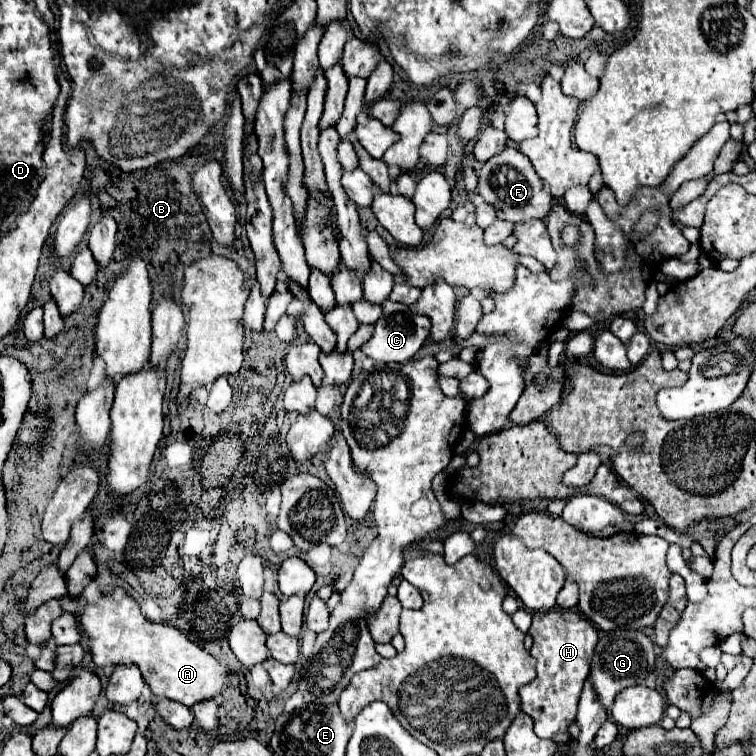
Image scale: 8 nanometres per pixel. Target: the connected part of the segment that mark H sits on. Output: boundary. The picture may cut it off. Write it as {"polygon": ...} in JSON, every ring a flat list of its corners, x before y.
{"polygon":[[552,609,548,613,534,613,528,631,534,639,530,655,536,659,536,679,520,689,522,711,534,719,534,733,556,743,568,741,568,727,576,719,576,707,584,681,590,673,590,659,598,643,598,633,592,623,574,611]]}

